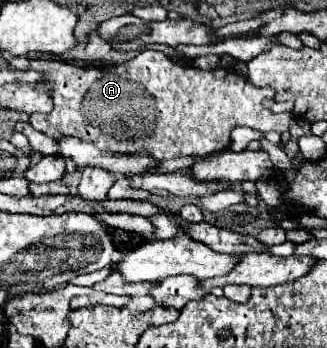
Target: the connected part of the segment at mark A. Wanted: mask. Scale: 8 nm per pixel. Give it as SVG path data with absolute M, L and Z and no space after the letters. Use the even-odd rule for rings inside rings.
M142 50L132 60L114 68L88 68L58 60L32 60L30 66L42 74L40 84L50 86L54 102L52 112L30 114L30 126L54 140L62 136L76 136L80 140L90 140L98 148L110 148L110 152L138 152L140 148L146 148L154 160L192 154L204 156L226 150L230 146L230 132L236 126L248 126L262 134L286 132L292 120L290 112L274 114L262 106L262 100L272 98L274 90L252 86L246 78L238 78L232 68L202 72L192 66L178 66L160 50Z

